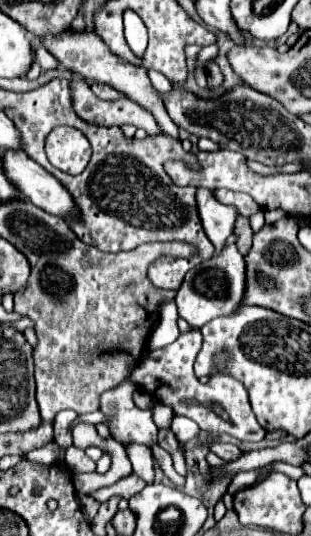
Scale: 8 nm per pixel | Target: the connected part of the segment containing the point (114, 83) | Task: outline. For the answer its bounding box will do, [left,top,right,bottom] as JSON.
[41,29,179,139]

